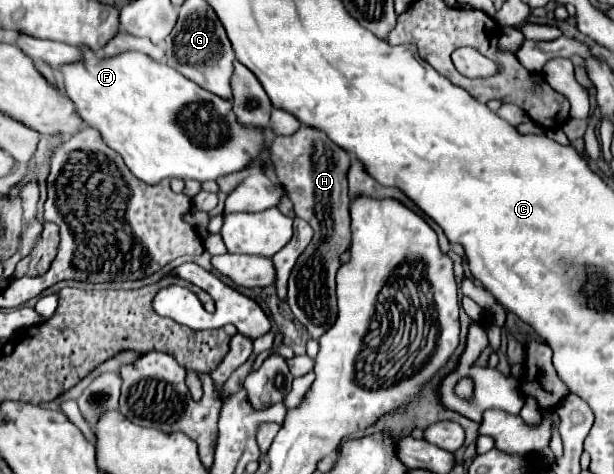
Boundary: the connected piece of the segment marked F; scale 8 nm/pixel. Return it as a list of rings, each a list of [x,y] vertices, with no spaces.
[[[83,47],[83,61],[63,65],[59,71],[63,75],[65,95],[75,103],[79,117],[89,127],[97,129],[105,145],[117,151],[131,173],[145,183],[159,183],[165,177],[207,181],[241,171],[249,163],[261,165],[259,157],[265,151],[265,139],[273,135],[271,129],[259,131],[241,127],[231,109],[231,101],[201,89],[179,71],[153,61],[139,51],[127,51],[115,57],[97,57],[95,51]]]

